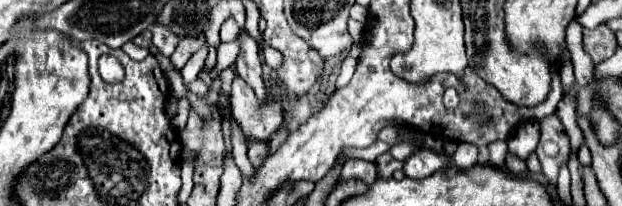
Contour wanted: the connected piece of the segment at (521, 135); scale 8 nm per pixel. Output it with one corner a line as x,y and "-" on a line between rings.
525,122
525,126
517,128
509,138
509,152
517,154
519,158
527,158
529,152
537,148
539,142
539,122

